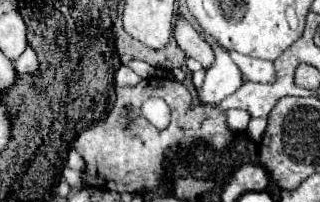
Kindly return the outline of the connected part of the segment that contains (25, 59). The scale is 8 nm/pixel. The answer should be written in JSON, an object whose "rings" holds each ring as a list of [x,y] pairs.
{"rings":[[[26,46],[24,54],[20,54],[20,58],[16,60],[16,70],[20,74],[34,74],[38,70],[38,58],[30,46]]]}

